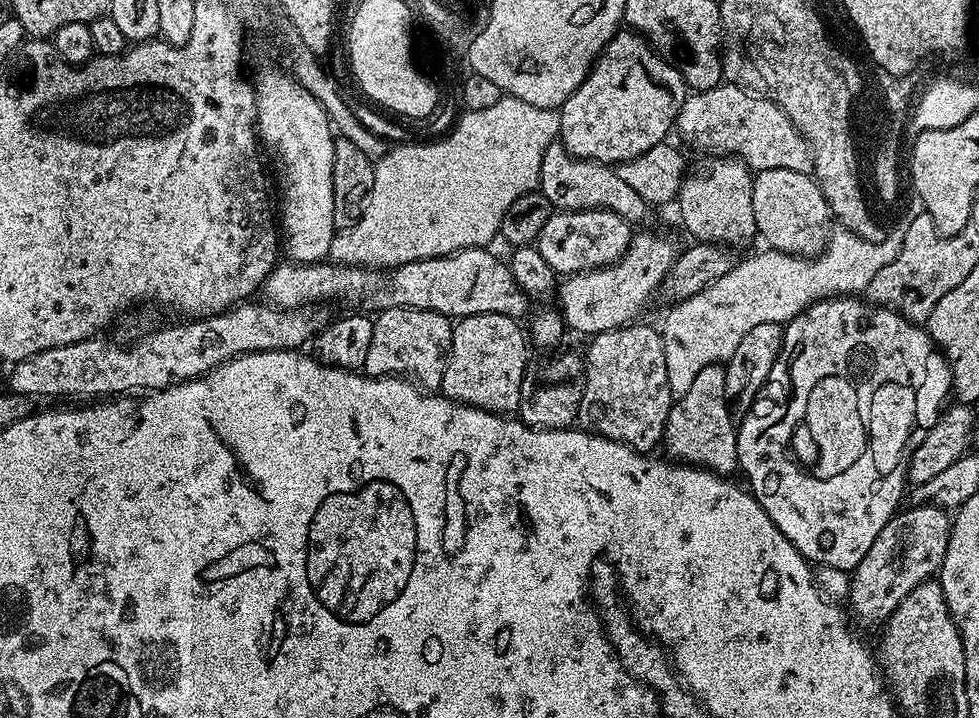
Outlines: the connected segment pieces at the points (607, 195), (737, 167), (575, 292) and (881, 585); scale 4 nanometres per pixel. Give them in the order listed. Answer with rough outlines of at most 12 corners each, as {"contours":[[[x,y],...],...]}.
{"contours":[[[559,142],[542,154],[538,190],[553,209],[605,208],[633,226],[649,204],[613,165]],[[708,158],[678,205],[701,244],[756,240],[753,173]],[[637,231],[621,260],[563,277],[571,331],[633,323],[661,291],[678,248]],[[897,511],[850,573],[848,604],[887,621],[939,573],[949,513]]]}

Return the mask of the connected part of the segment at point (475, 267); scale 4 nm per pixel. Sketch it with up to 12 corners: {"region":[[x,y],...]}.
{"region":[[487,247],[387,270],[280,262],[277,308],[345,300],[376,314],[527,317],[530,298]]}

